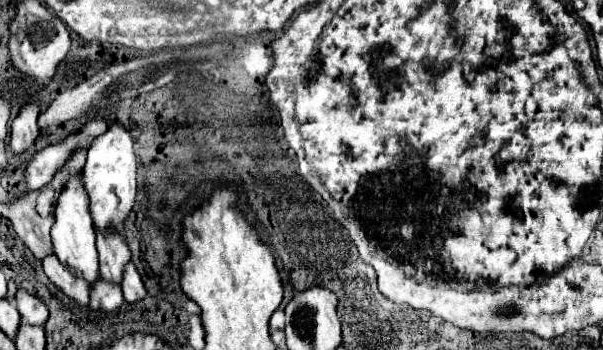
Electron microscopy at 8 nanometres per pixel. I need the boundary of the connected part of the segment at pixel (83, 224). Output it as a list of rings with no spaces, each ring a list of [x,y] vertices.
[[[71,177],[67,183],[65,191],[57,199],[55,207],[55,225],[51,229],[51,239],[53,239],[53,249],[59,261],[71,269],[75,275],[85,279],[89,287],[95,285],[99,279],[99,257],[97,257],[97,247],[95,247],[95,227],[89,215],[89,199],[85,199],[85,187],[79,177]]]

